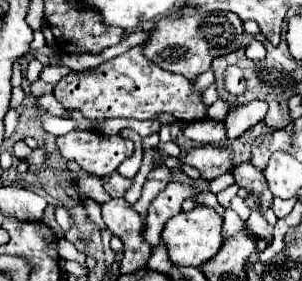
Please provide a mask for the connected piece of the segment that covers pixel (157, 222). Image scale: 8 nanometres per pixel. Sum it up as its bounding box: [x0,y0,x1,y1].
[146,183,200,247]

